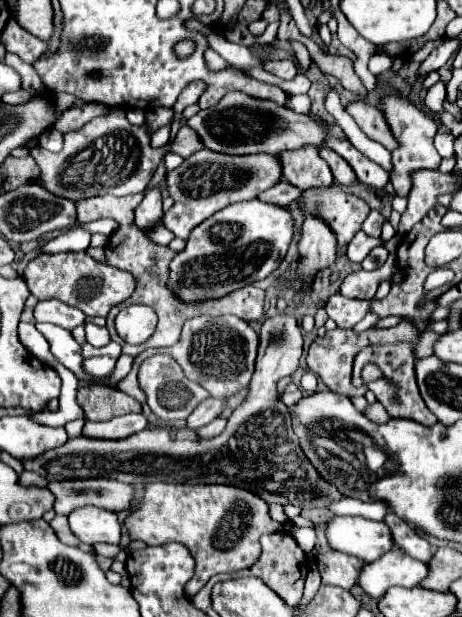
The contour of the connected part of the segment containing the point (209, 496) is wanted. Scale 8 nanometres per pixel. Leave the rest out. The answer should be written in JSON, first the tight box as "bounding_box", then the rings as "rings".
{"bounding_box":[124,482,282,598],"rings":[[[170,482],[146,484],[140,504],[128,514],[124,524],[130,538],[142,540],[146,546],[178,542],[192,552],[196,574],[186,584],[188,598],[196,596],[214,574],[250,568],[260,554],[260,536],[282,530],[282,524],[268,516],[268,504],[262,498],[254,498],[248,490]]]}

